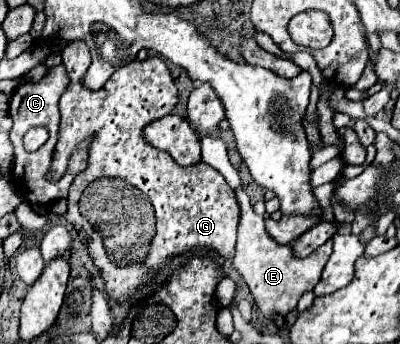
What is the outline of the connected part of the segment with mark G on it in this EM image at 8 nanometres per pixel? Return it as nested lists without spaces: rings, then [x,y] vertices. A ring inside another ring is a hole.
[[[73,41],[65,45],[61,57],[71,77],[71,85],[59,101],[59,141],[47,178],[53,182],[61,179],[67,171],[67,161],[75,145],[91,135],[97,135],[93,141],[89,167],[79,173],[69,187],[65,217],[75,227],[79,237],[87,241],[89,255],[95,267],[99,267],[101,271],[107,295],[117,303],[131,299],[137,291],[153,283],[161,267],[169,265],[173,257],[189,253],[189,249],[209,249],[225,259],[231,259],[235,255],[235,239],[239,227],[239,203],[235,199],[235,191],[211,165],[197,163],[191,167],[179,167],[171,159],[171,155],[155,149],[143,135],[143,129],[149,123],[161,119],[163,115],[169,115],[177,105],[177,87],[169,75],[165,61],[159,57],[133,61],[117,69],[101,89],[91,91],[81,83],[91,65],[87,45],[83,41]],[[99,175],[115,175],[115,179],[123,179],[123,183],[139,187],[139,191],[143,191],[143,195],[151,199],[151,207],[155,207],[155,239],[151,241],[151,251],[143,261],[143,267],[139,267],[139,275],[123,275],[123,271],[107,267],[107,263],[103,263],[103,259],[107,259],[107,255],[103,255],[103,243],[99,243],[95,235],[83,233],[87,231],[87,223],[83,223],[83,215],[79,215],[79,195],[83,193],[83,187],[87,187],[91,179],[99,179]]]

